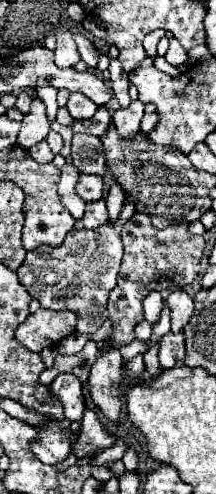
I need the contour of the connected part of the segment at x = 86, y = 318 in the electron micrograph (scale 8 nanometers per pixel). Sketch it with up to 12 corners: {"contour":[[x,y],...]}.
{"contour":[[119,225],[73,229],[27,251],[21,285],[79,333],[107,319],[123,257]]}

